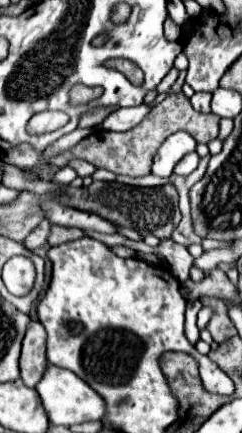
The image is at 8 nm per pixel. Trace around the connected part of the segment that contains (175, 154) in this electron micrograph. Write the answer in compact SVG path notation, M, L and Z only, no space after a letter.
M179 131L175 135L171 135L165 145L157 151L155 159L153 159L153 169L151 173L157 175L157 177L169 177L173 167L191 151L195 151L195 139L185 133L185 131Z

